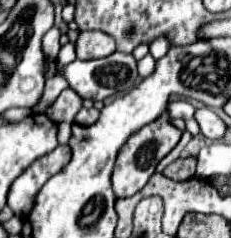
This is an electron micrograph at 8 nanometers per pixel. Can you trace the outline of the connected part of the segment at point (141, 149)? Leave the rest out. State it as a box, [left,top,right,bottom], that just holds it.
[112,112,182,198]

